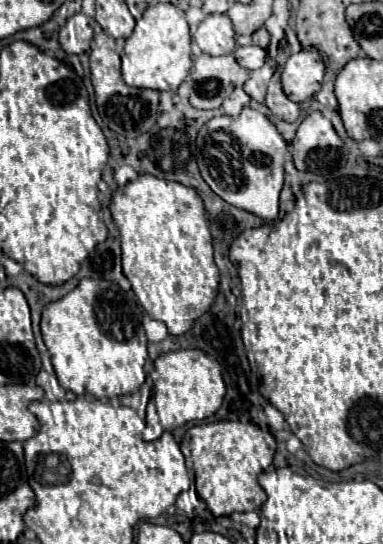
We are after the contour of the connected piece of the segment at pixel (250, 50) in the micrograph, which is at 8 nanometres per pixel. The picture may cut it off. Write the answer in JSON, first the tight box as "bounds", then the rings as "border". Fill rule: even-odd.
{"bounds":[233,45,267,69],"border":[[[257,45],[237,47],[233,55],[235,55],[237,63],[239,63],[241,67],[245,67],[245,69],[259,69],[259,67],[263,67],[263,63],[265,63],[265,59],[267,59],[265,49],[257,47]]]}

